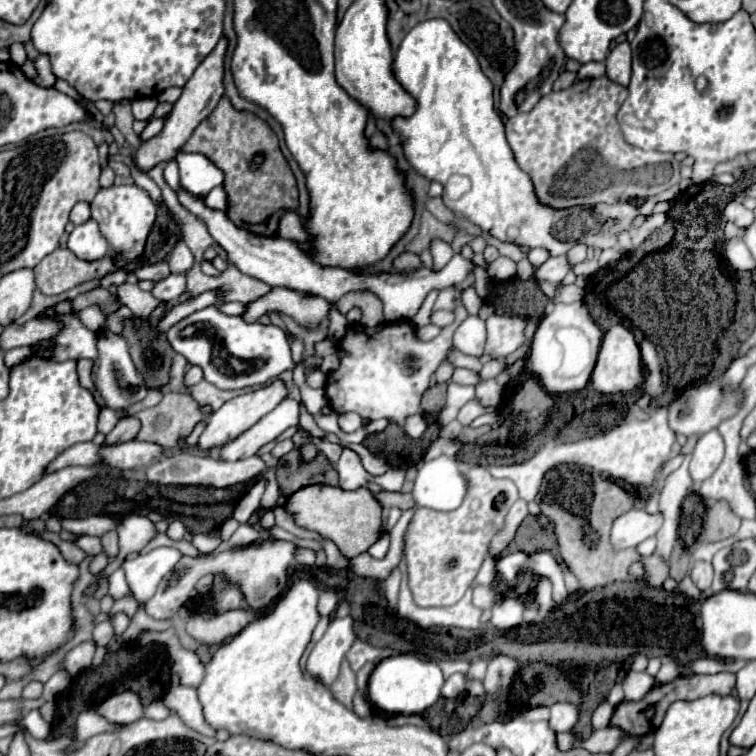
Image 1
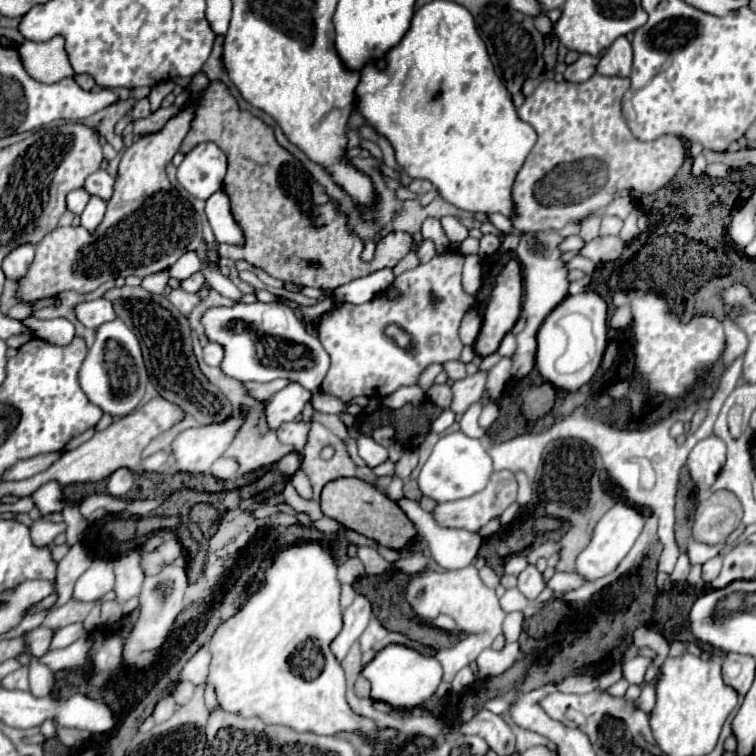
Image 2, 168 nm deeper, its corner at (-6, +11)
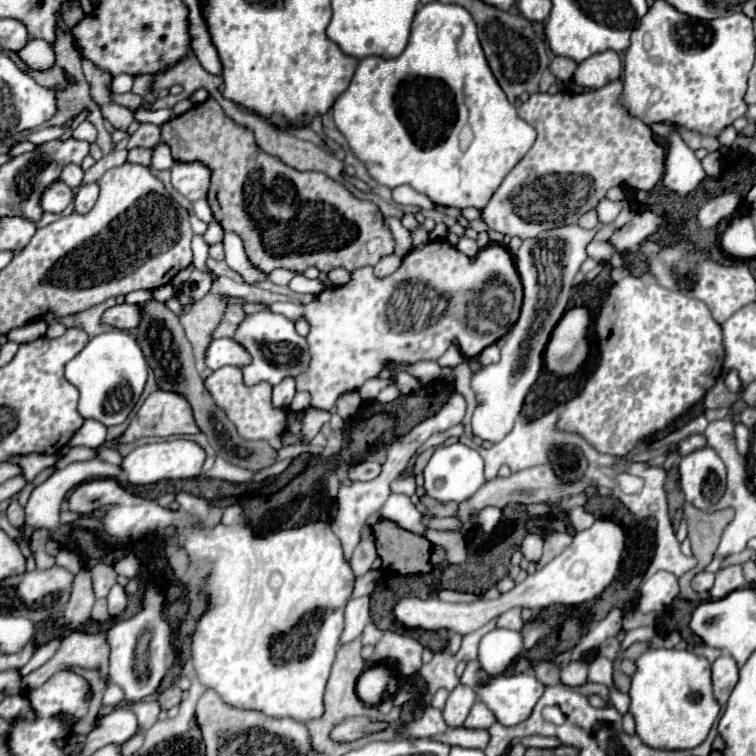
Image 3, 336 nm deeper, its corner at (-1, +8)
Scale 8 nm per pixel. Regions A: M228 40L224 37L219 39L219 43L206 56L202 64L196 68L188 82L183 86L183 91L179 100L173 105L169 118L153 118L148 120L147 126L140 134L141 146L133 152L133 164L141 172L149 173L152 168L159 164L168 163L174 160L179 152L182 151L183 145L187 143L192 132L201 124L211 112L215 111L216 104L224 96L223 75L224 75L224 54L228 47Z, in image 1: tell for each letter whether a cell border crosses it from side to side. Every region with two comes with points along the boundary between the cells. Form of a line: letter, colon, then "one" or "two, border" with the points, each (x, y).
A: two, border (165, 120), (162, 127), (154, 135), (142, 141)

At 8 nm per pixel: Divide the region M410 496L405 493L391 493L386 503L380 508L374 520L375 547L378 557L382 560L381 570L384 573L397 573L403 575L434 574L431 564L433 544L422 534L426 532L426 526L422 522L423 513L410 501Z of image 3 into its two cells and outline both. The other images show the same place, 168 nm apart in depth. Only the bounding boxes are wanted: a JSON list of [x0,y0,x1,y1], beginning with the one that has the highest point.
[[375,493,426,534],[374,520,434,575]]

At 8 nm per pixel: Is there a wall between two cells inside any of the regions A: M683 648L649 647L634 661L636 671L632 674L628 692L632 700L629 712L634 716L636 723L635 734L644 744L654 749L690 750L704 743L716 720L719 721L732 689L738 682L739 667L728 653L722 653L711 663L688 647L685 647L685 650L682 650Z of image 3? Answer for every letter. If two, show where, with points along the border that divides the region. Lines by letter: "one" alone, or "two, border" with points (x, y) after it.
A: two, border (711, 663), (710, 680), (712, 695), (722, 709)

